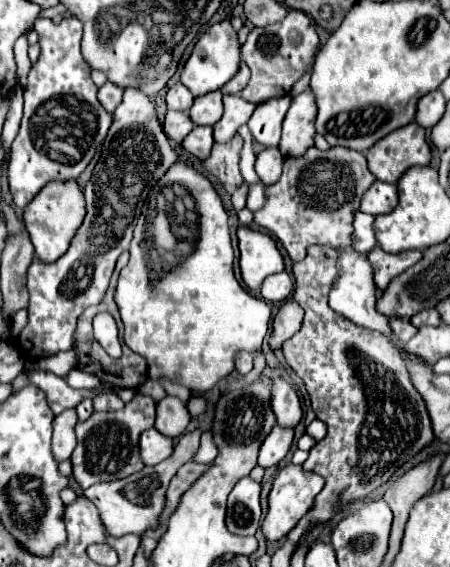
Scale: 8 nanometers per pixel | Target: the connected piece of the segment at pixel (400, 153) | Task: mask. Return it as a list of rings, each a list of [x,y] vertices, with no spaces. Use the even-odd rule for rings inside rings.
[[[410,122],[394,130],[366,152],[366,160],[378,180],[396,184],[410,166],[430,164],[430,146],[426,144],[424,128],[418,122]]]

